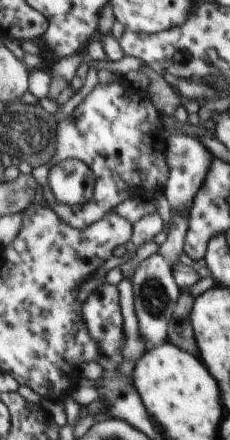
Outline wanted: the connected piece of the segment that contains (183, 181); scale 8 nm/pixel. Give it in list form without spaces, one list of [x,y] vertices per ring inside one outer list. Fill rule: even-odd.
[[[184,134],[171,135],[166,138],[167,146],[165,147],[165,156],[168,166],[168,179],[164,192],[168,198],[171,210],[189,211],[196,192],[202,187],[208,175],[213,162],[213,155],[198,138]]]

